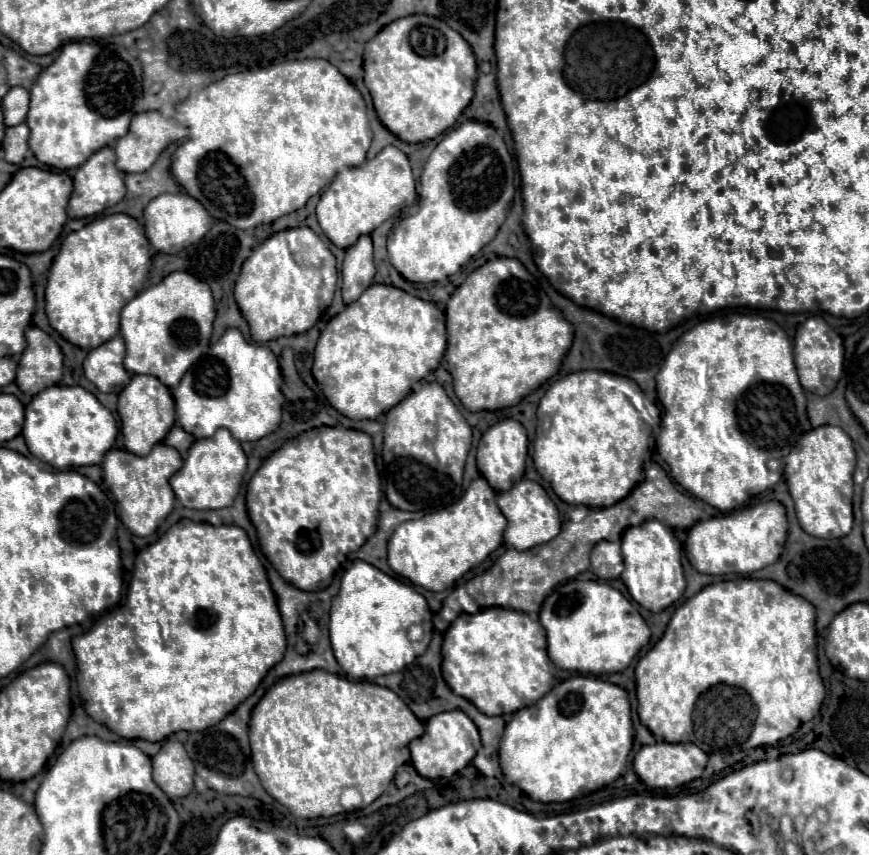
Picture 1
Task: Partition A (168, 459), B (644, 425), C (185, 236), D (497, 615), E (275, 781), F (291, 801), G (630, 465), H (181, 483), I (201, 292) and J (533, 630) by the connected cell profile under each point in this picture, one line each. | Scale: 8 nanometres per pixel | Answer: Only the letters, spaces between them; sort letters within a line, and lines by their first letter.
A
B G
C
D J
E F
H
I

